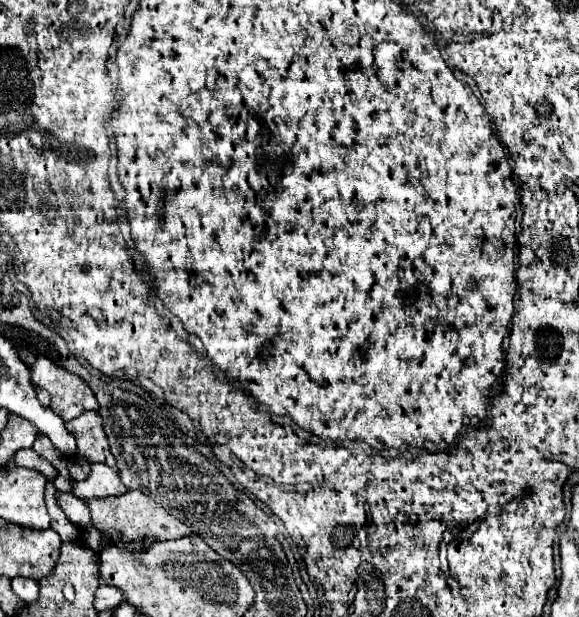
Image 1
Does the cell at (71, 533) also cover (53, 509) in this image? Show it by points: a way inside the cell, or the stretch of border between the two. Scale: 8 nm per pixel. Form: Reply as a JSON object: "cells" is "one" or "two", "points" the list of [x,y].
{"cells":"one","points":[[62,528],[62,521]]}

